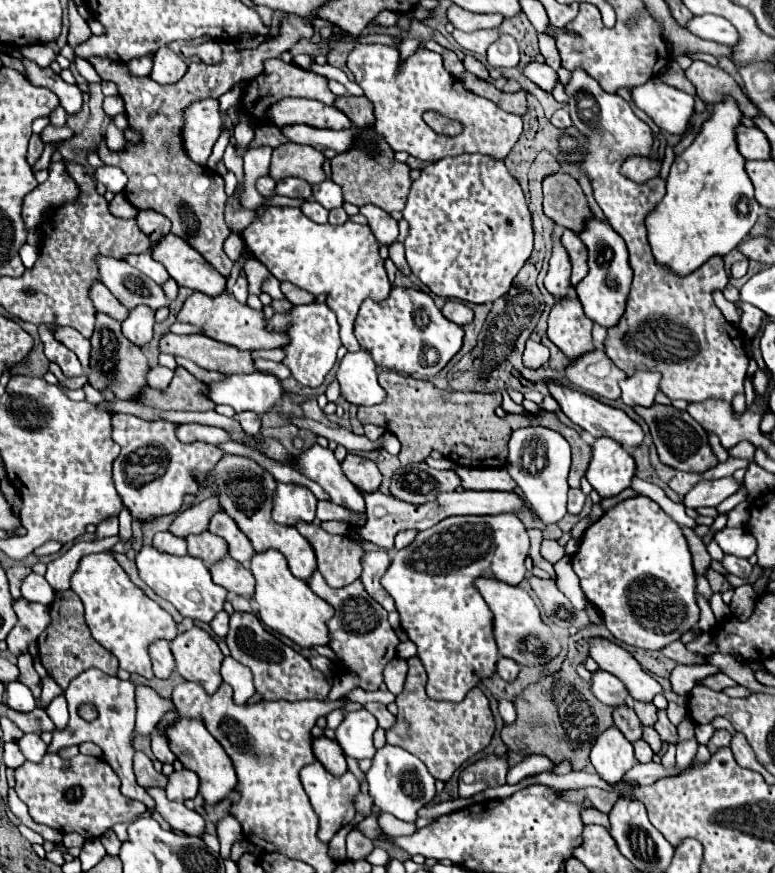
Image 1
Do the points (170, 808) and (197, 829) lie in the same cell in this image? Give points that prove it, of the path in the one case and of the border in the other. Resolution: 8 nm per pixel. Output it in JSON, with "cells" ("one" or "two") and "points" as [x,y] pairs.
{"cells":"one","points":[[187,818]]}

